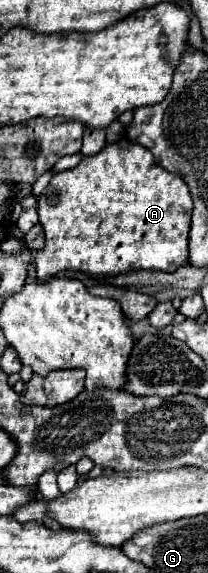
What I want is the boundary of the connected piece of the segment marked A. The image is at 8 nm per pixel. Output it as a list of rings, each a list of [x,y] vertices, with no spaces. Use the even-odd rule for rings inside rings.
[[[120,140],[106,144],[98,154],[84,156],[72,170],[58,172],[38,200],[38,216],[44,226],[46,244],[34,250],[34,268],[38,280],[60,272],[84,272],[88,276],[114,276],[130,270],[172,272],[188,262],[192,198],[186,182],[156,164],[154,156],[140,144]]]

